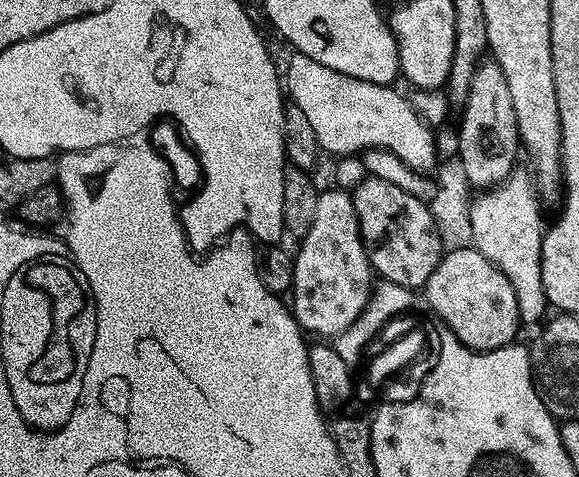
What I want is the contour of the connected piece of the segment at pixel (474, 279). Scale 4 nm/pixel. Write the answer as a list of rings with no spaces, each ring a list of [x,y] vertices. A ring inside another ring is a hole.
[[[473,247],[447,250],[438,267],[434,267],[434,275],[430,275],[426,286],[427,293],[427,308],[435,313],[450,331],[454,331],[454,335],[462,344],[478,350],[479,353],[513,344],[517,340],[516,332],[522,329],[518,299],[510,279],[486,255],[480,254]]]

